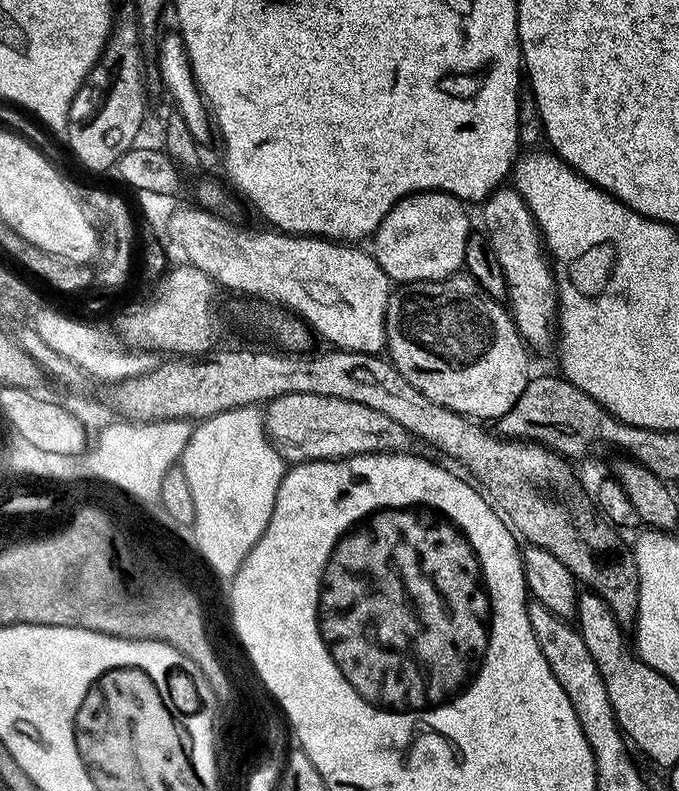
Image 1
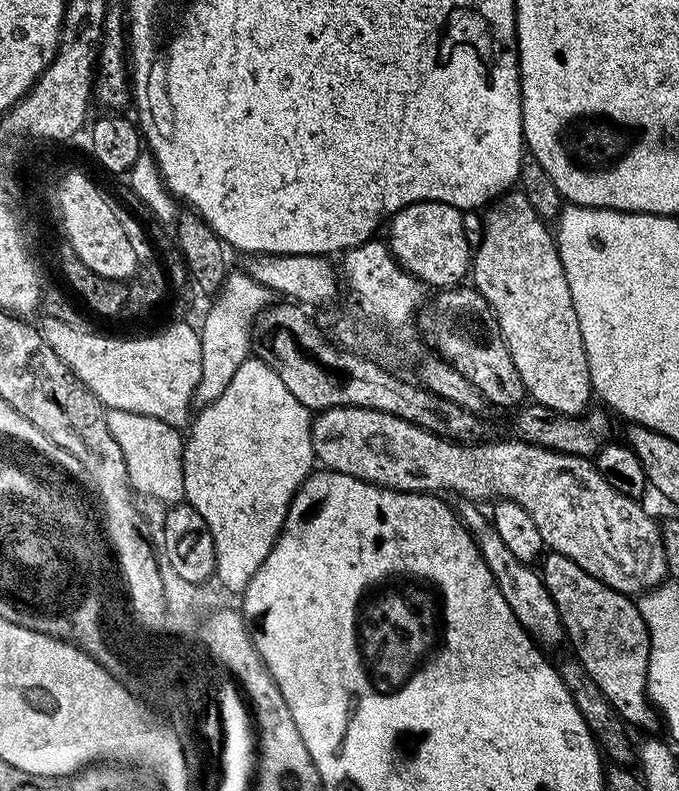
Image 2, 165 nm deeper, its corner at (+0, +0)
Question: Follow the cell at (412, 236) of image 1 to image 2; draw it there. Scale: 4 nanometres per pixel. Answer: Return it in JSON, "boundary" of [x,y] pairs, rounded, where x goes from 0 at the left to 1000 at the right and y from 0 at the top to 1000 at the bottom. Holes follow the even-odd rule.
{"boundary":[[[623,253],[599,258],[591,268],[582,268],[568,283],[568,307],[577,325],[632,365],[652,367],[682,360],[691,348],[698,319],[686,306],[680,276],[682,267],[657,255]]]}

